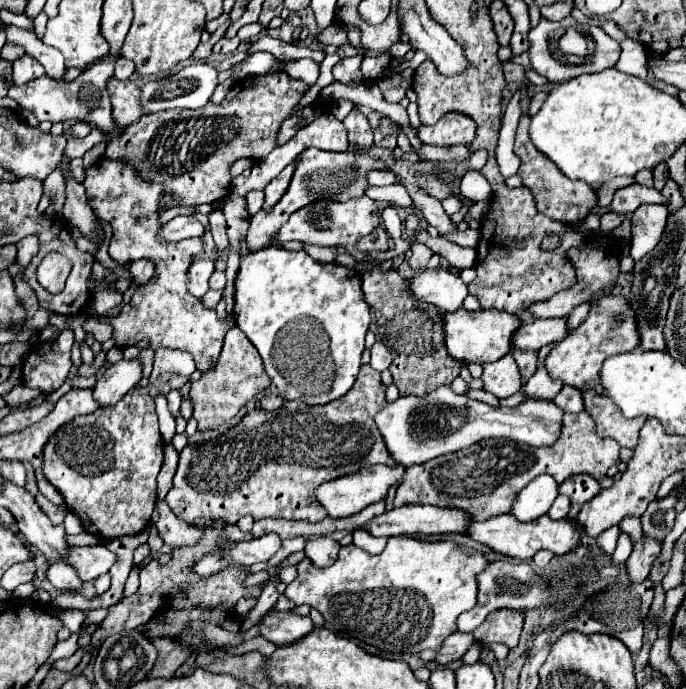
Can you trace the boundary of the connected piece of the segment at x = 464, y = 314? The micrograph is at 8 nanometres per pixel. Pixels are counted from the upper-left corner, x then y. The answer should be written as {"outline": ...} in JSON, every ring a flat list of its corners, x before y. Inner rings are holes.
{"outline":[[456,309,452,313,442,313,444,321,444,343,446,351,456,361,468,361,468,363,492,363,498,361,498,357,512,351,510,335,514,335,514,329,518,329,518,317,504,313,504,311,466,311]]}

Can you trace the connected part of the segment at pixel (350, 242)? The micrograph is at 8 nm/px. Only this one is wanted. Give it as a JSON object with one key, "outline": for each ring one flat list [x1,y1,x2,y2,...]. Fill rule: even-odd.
{"outline":[[360,197,360,199,350,199,348,203,334,203,334,201,316,201,314,205,302,207,298,213,292,213,290,219,278,229,274,235,274,241,284,243,284,241,300,241,300,243,314,243,314,245,324,245,324,247,344,247,346,253,350,253,356,261,362,261,366,253,356,251,354,245,360,237,372,233,380,223,378,207,370,197]]}

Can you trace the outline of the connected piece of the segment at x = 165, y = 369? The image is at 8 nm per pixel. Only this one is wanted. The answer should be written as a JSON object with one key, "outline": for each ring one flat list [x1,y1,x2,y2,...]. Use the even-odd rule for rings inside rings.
{"outline":[[158,349,156,359,154,359,154,371,150,375,150,383,156,389,162,389,168,379,178,373,178,375,192,375,194,371,194,359,184,353,184,351,170,351,170,349]]}

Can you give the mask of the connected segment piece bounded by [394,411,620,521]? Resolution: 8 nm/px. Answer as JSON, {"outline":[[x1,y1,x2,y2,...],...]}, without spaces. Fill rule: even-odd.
{"outline":[[584,411,576,415,566,413,562,433,558,441,550,447,528,447,524,443,514,443,510,439,484,439,472,447,460,449,458,453,448,453,448,455,436,457,434,461,426,461,426,465,408,467,402,477,402,483,398,485,394,507,402,507,402,505,436,505,436,507,448,507,448,509,454,507,454,509,468,513,472,521,484,521,494,515,510,513,514,497,520,493,520,489,526,487,534,477,542,473,552,475,556,483,562,483,564,479,572,475,580,475,580,473,588,473,600,481,606,475,606,471,612,465,616,465,618,451,620,451,618,443,614,443,612,439,602,439,594,433,594,421,590,415,586,415]]}

